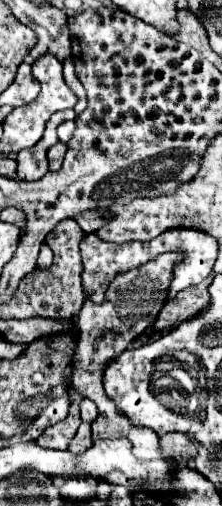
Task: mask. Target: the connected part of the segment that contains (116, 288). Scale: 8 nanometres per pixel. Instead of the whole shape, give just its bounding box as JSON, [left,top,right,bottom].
[68,254,180,458]

